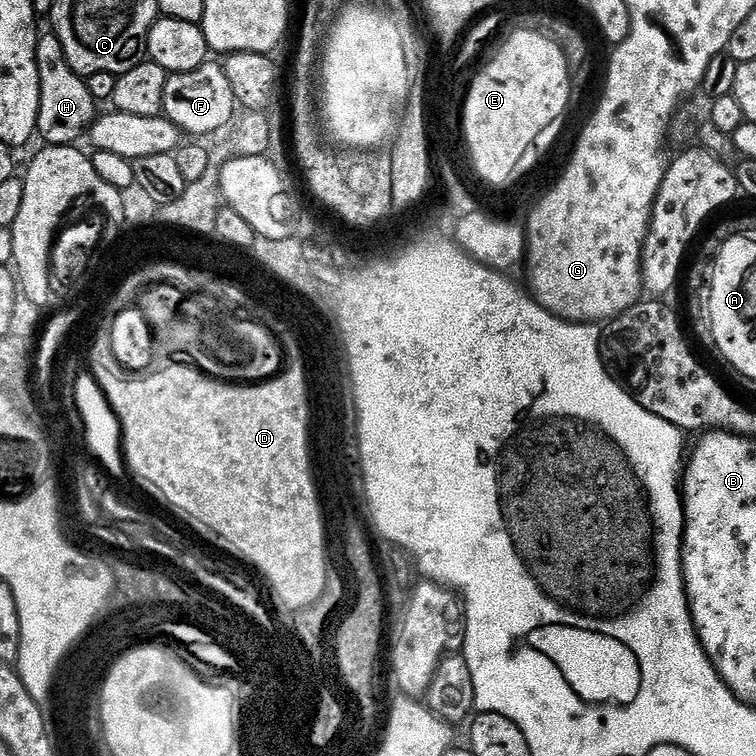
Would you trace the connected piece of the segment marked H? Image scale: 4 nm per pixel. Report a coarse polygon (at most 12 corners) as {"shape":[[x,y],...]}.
{"shape":[[55,31],[36,41],[48,146],[77,143],[98,116]]}

